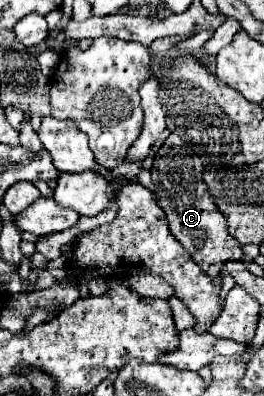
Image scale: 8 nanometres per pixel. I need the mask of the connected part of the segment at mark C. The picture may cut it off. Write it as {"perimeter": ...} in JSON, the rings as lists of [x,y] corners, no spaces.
{"perimeter":[[[173,132],[159,146],[151,166],[155,200],[167,214],[171,234],[181,240],[185,250],[189,250],[193,260],[205,268],[207,274],[219,274],[225,260],[243,258],[243,246],[227,232],[227,218],[215,206],[215,200],[205,186],[203,172],[205,168],[201,158]]]}

